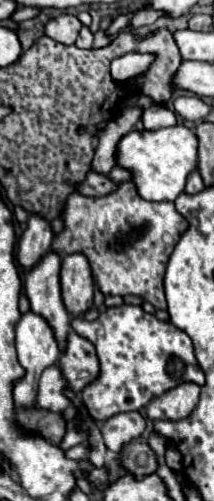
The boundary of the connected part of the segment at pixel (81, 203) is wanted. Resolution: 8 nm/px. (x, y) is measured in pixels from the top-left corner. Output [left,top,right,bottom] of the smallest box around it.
[51,182,187,310]

